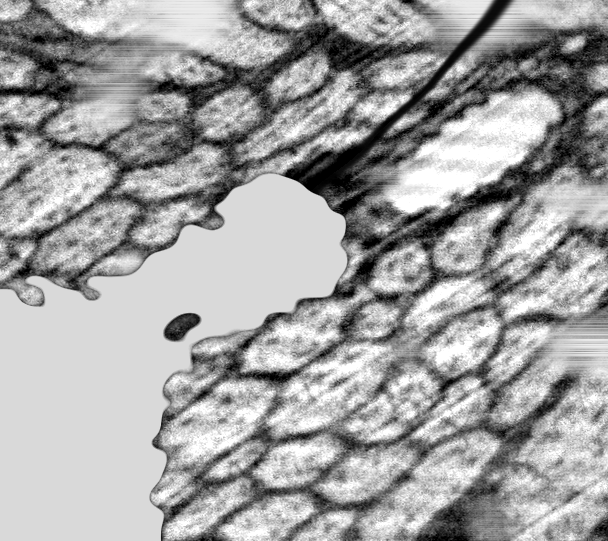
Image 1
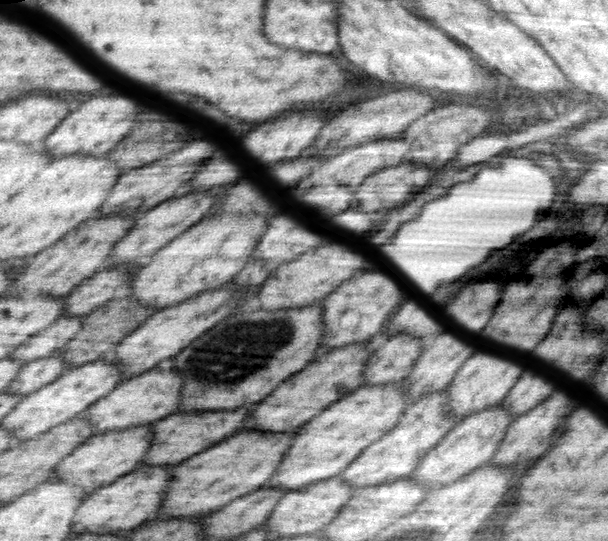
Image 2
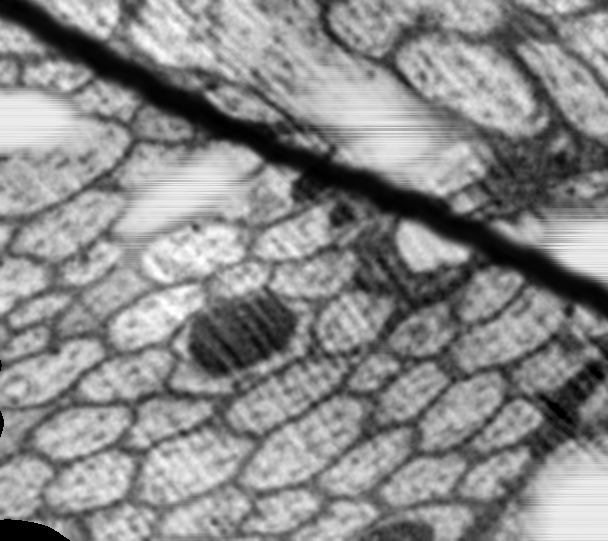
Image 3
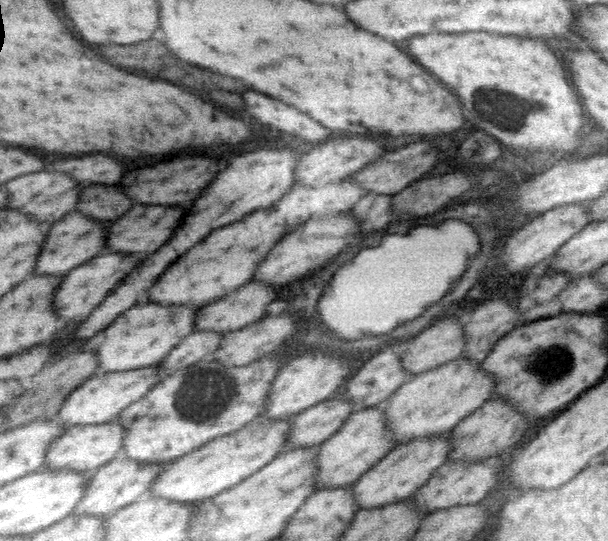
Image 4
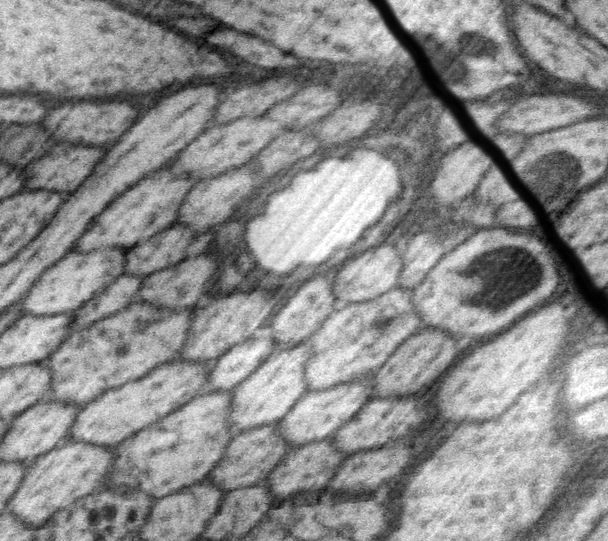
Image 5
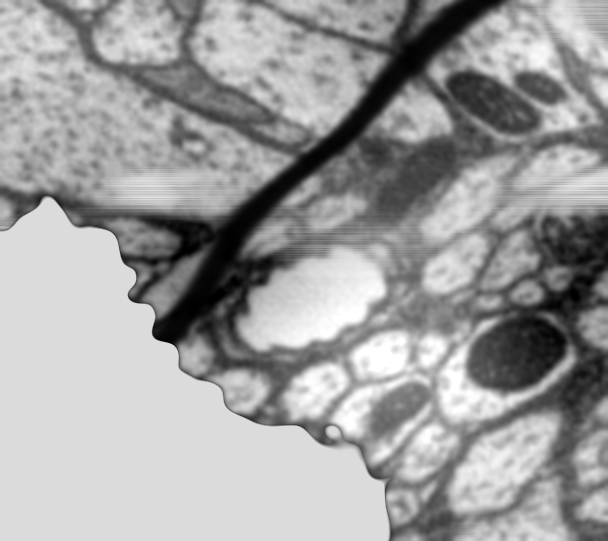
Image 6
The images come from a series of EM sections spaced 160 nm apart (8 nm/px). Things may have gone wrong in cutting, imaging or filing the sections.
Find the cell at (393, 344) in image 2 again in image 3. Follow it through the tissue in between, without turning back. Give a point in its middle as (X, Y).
(377, 369)

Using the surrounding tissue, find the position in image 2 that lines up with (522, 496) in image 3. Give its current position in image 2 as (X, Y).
(529, 482)

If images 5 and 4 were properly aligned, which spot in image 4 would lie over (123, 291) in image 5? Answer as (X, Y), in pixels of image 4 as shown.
(177, 365)

